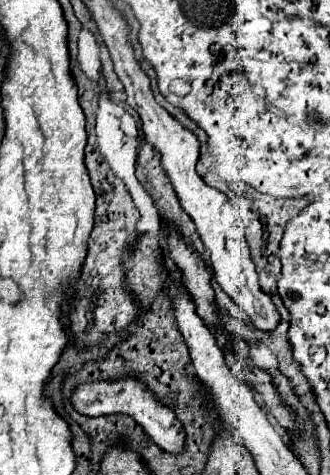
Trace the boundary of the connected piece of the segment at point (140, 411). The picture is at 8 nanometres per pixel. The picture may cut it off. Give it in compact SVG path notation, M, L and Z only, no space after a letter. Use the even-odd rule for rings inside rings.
M129 378L129 380L119 380L119 382L91 382L91 384L81 384L73 396L73 406L77 412L85 414L85 416L103 416L103 414L127 414L131 418L135 418L135 422L147 432L147 436L151 436L153 442L157 442L163 450L167 452L179 452L183 450L183 440L185 440L185 432L181 428L181 422L175 418L173 410L169 410L167 406L159 404L153 394L149 394L149 390L139 384L137 380Z

